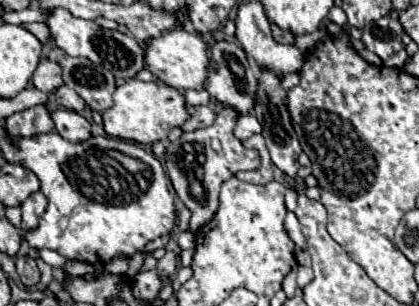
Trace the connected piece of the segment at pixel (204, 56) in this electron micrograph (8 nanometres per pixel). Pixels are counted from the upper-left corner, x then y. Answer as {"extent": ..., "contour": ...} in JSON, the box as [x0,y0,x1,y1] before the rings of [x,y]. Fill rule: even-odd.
{"extent":[144,29,210,89],"contour":[[[172,29],[172,31],[164,31],[160,37],[152,37],[144,41],[144,63],[146,69],[158,77],[162,83],[176,87],[176,89],[202,89],[206,85],[206,65],[210,59],[210,51],[208,45],[184,31],[184,29]]]}

